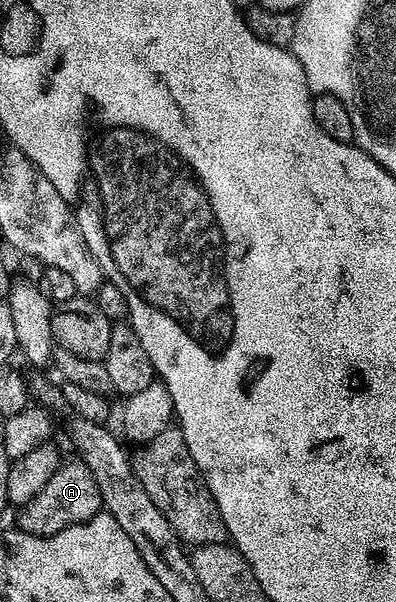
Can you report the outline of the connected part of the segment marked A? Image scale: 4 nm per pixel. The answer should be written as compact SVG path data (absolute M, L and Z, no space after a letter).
M73 458L71 462L62 463L61 467L51 474L51 479L31 502L20 505L16 527L22 532L30 532L33 536L50 536L64 528L76 524L86 524L92 516L102 511L99 486L95 486L95 478L91 478L91 470L80 460Z

